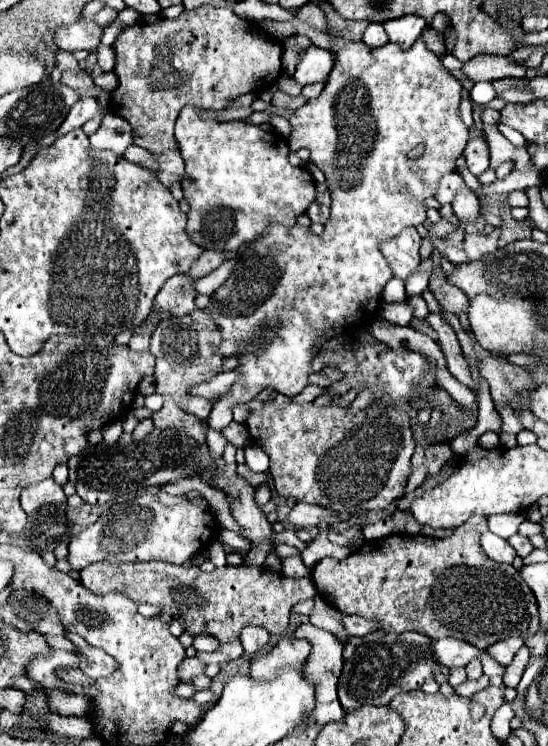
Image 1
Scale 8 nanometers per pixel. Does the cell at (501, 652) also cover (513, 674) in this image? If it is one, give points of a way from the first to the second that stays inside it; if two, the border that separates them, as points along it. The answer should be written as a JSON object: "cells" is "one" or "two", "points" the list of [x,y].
{"cells":"two","points":[[506,667],[512,663],[518,650],[525,645]]}

